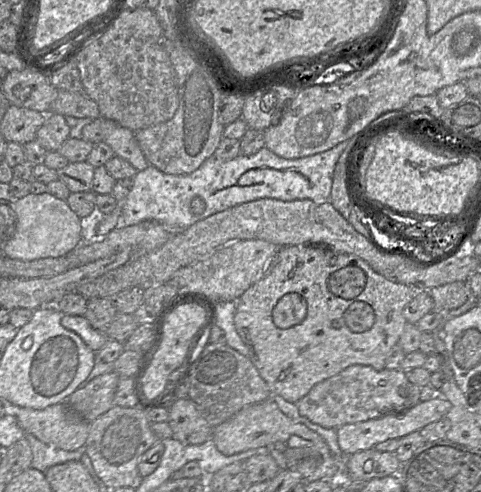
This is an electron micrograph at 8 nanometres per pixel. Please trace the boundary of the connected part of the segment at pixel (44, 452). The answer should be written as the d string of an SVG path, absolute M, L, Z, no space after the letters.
M26 434L25 439L32 451L31 467L43 473L51 466L57 464L68 461L80 461L82 454L85 453L85 446L75 451L66 451L51 447L31 434Z

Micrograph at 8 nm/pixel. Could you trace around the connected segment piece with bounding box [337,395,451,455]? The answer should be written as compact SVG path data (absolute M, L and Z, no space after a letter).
M438 395L429 401L420 401L414 407L400 414L388 414L379 418L341 426L337 429L338 444L344 455L373 449L377 444L388 439L401 439L410 433L420 431L426 425L444 418L450 409L451 403L442 395Z

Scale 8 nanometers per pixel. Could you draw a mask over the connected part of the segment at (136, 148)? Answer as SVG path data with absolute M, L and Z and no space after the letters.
M105 118L101 120L101 128L104 142L113 149L116 156L129 162L137 171L149 166L133 131Z

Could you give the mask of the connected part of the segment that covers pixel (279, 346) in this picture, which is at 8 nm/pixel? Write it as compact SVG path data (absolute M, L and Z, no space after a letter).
M312 245L284 246L278 249L263 278L236 300L234 324L271 394L297 403L316 384L351 365L386 368L386 359L407 324L403 310L415 294L411 286L387 279L356 255Z

